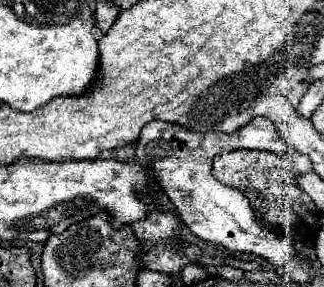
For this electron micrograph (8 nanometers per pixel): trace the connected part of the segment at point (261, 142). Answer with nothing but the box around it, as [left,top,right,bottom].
[136,117,296,267]

